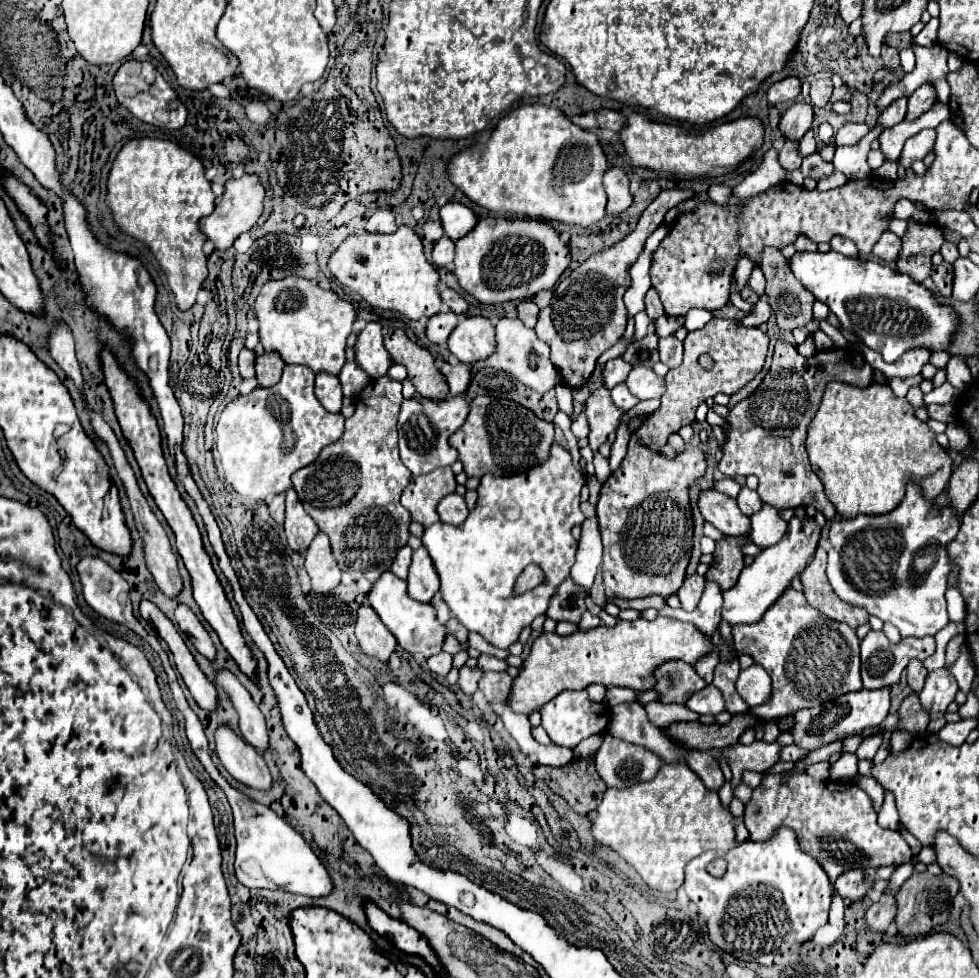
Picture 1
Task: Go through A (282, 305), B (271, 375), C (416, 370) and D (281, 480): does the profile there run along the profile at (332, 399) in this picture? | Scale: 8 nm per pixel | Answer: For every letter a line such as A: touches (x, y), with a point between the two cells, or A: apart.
A: touches (327, 372)
B: apart
C: apart
D: touches (318, 399)

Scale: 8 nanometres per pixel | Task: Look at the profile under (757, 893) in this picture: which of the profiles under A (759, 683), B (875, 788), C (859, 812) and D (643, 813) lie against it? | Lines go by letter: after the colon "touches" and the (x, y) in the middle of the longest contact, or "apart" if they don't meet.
A: apart
B: apart
C: touches (800, 849)
D: touches (707, 851)

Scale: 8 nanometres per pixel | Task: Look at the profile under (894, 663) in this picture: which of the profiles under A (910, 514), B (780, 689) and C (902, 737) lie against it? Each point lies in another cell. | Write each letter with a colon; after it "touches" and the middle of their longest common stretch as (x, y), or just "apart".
A: touches (918, 636)
B: touches (859, 665)
C: apart

